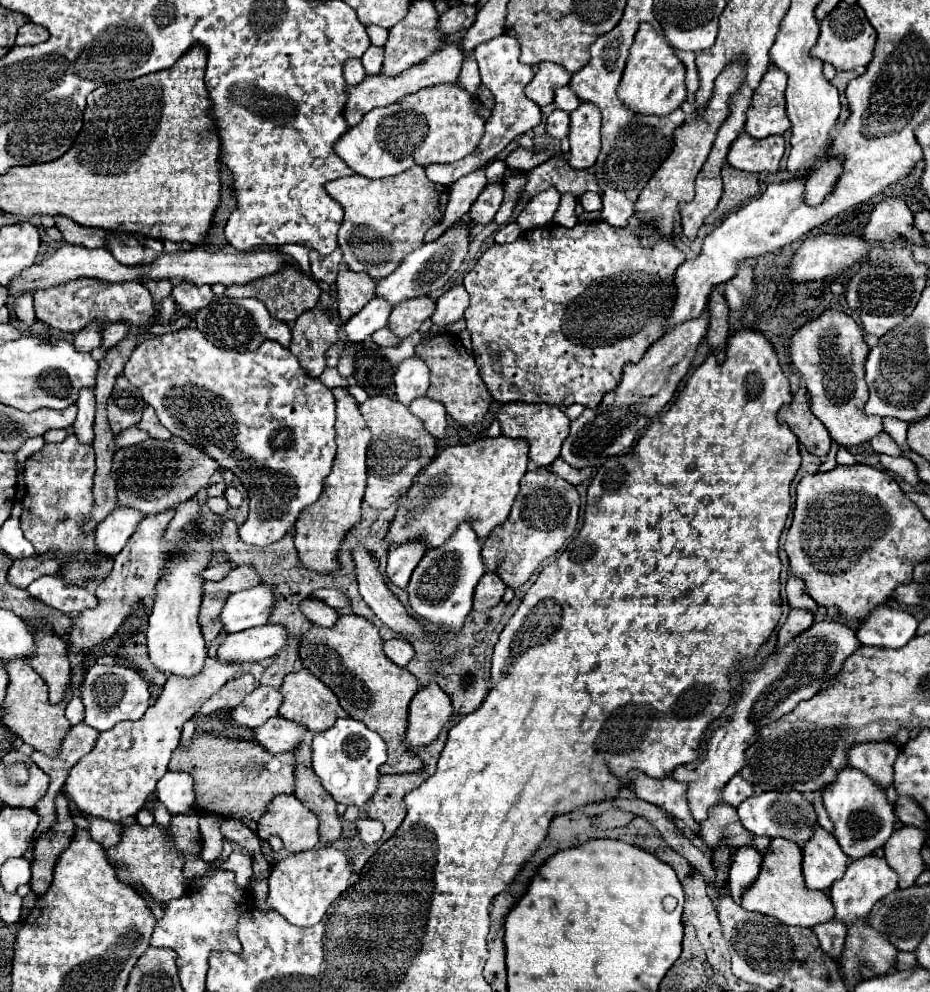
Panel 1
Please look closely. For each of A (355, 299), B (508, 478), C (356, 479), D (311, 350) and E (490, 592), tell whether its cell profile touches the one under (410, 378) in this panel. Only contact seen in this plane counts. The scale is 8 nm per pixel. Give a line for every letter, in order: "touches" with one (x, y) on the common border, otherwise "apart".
A: apart
B: apart
C: apart
D: apart
E: apart

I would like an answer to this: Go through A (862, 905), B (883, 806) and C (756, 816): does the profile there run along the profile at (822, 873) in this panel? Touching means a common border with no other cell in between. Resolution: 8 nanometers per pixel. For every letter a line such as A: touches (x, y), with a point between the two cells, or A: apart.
A: touches (841, 877)
B: touches (841, 847)
C: touches (811, 835)

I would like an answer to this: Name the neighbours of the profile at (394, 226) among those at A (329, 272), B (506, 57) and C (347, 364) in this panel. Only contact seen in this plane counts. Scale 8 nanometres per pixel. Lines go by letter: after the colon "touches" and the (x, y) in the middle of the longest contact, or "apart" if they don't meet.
A: touches (342, 254)
B: touches (432, 180)
C: apart

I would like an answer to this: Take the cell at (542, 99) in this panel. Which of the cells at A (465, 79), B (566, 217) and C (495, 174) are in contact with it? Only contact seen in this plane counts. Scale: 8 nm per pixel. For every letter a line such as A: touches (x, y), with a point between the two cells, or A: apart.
A: apart
B: apart
C: apart

